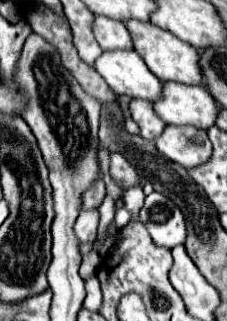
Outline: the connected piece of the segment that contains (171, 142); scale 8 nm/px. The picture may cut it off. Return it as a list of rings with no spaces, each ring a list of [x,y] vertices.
[[[167,125],[155,145],[161,155],[185,169],[197,167],[211,157],[211,141],[207,131],[199,131],[197,127]]]

